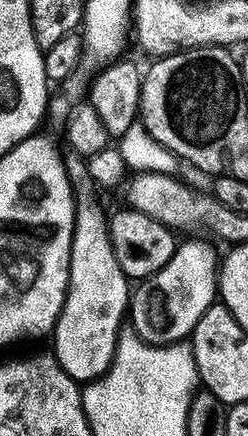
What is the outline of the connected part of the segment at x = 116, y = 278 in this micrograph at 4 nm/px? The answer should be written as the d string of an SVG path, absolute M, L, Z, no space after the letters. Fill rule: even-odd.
M68 149L64 154L64 165L67 166L68 181L72 184L73 195L77 197L76 228L72 240L71 270L69 271L67 302L63 314L56 323L51 338L53 355L68 376L80 384L90 384L101 379L109 372L117 355L117 344L130 311L131 281L123 274L111 246L108 213L103 212L96 198L97 187L91 178L88 161Z

